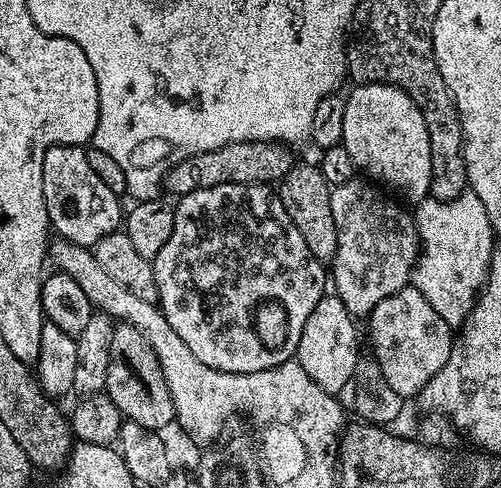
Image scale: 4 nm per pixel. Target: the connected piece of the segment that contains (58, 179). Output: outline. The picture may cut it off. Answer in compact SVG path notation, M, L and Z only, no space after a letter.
M55 144L52 148L43 149L39 157L42 162L42 194L44 204L48 208L48 223L57 237L68 240L72 244L95 246L104 236L117 231L122 224L122 208L116 192L96 173L94 165L88 161L83 147L74 144Z

